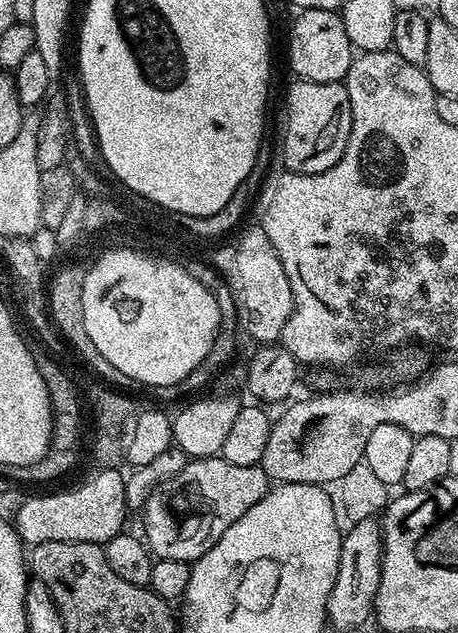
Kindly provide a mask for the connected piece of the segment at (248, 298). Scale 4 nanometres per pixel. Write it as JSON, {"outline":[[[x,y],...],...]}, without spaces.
{"outline":[[[259,224],[253,225],[253,230],[248,230],[236,242],[236,247],[232,250],[232,255],[224,262],[225,277],[234,276],[232,295],[236,300],[240,311],[238,322],[244,330],[253,338],[256,344],[276,344],[279,343],[282,328],[286,328],[286,320],[290,320],[294,304],[294,296],[290,292],[290,280],[286,276],[286,268],[282,268],[282,260],[278,260],[278,252],[274,252],[274,244],[270,244],[270,236]]]}

